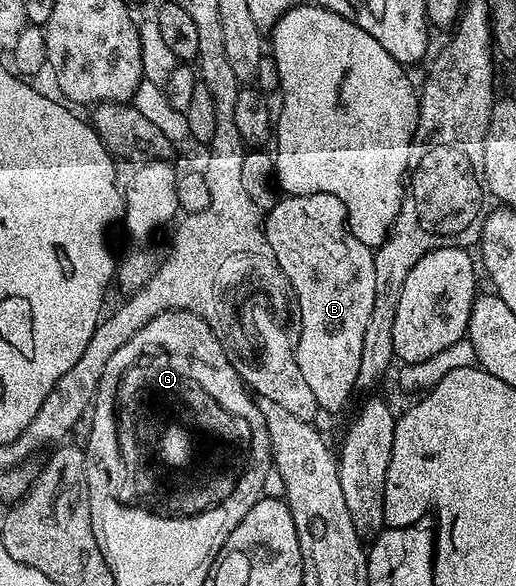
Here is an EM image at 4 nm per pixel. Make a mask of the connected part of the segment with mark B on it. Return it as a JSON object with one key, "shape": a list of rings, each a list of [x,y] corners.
{"shape":[[[291,194],[282,197],[267,211],[263,218],[267,244],[271,244],[271,252],[275,252],[275,260],[279,260],[279,268],[287,276],[291,288],[297,297],[297,307],[301,313],[301,335],[297,345],[297,363],[299,372],[303,372],[303,380],[311,387],[311,393],[315,395],[318,407],[325,410],[341,410],[349,402],[349,397],[355,394],[357,377],[359,376],[359,356],[363,356],[363,332],[367,328],[367,320],[371,320],[371,308],[375,308],[375,260],[373,250],[367,244],[363,244],[349,230],[349,224],[345,217],[343,200],[339,196],[330,194]]]}

